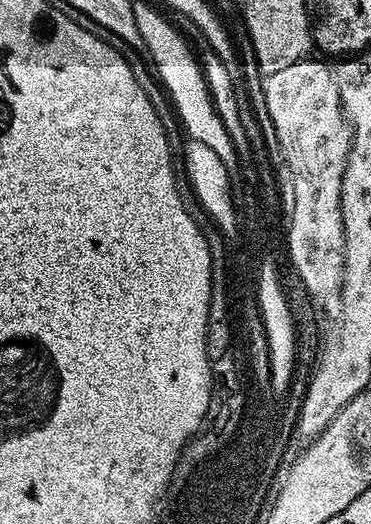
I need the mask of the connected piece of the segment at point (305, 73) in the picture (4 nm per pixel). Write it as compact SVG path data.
M305 58L294 62L294 66L286 66L283 70L278 70L275 74L263 77L264 96L266 100L266 110L270 114L270 120L274 124L274 132L277 134L278 144L281 147L281 154L285 160L285 165L290 170L290 176L295 187L295 207L293 218L289 222L289 228L286 239L286 251L292 259L291 267L302 278L302 282L306 286L306 290L312 296L312 299L321 305L328 304L337 299L342 286L342 278L344 277L344 227L342 226L342 178L344 171L348 165L348 152L352 149L352 128L348 124L347 118L344 116L344 107L340 101L338 94L338 86L336 85L336 73L331 67L327 68L323 64L325 61L312 60L313 58Z

